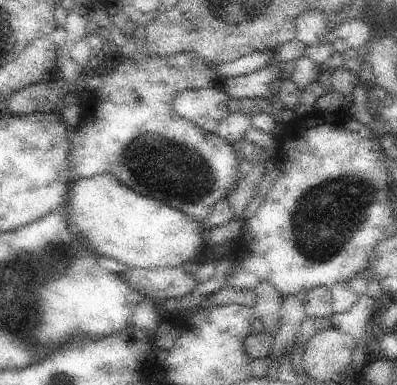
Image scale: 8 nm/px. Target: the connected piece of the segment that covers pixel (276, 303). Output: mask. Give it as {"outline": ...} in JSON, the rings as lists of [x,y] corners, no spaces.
{"outline":[[[261,283],[255,287],[255,317],[263,323],[263,333],[269,333],[271,337],[277,335],[281,329],[281,305],[283,297],[277,293],[277,289],[271,283]]]}

